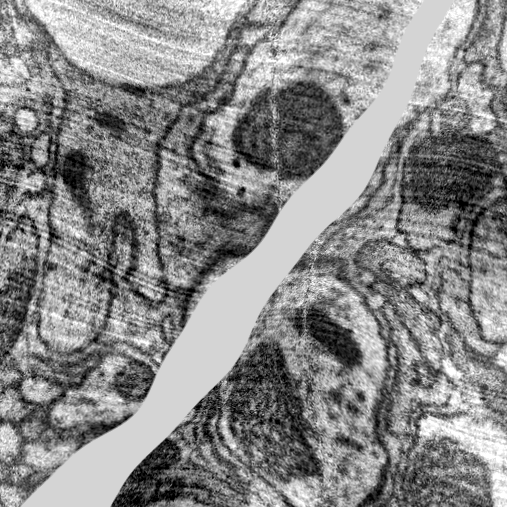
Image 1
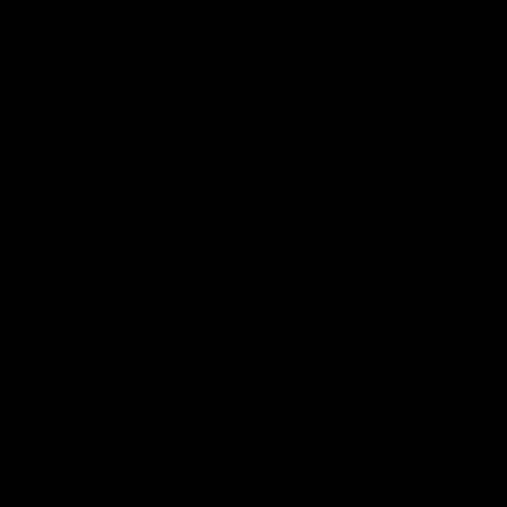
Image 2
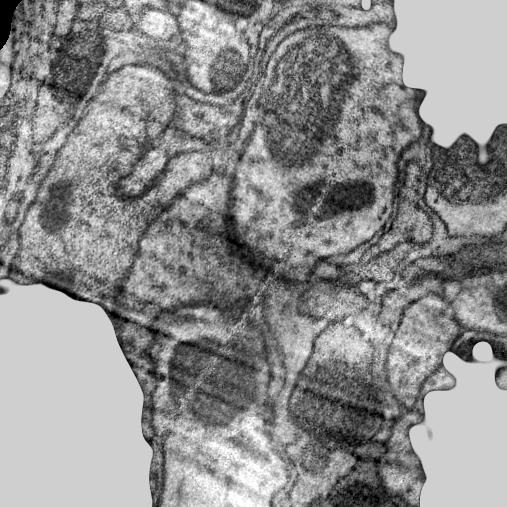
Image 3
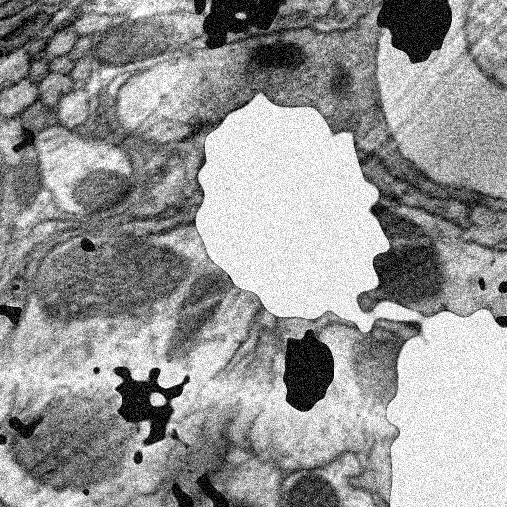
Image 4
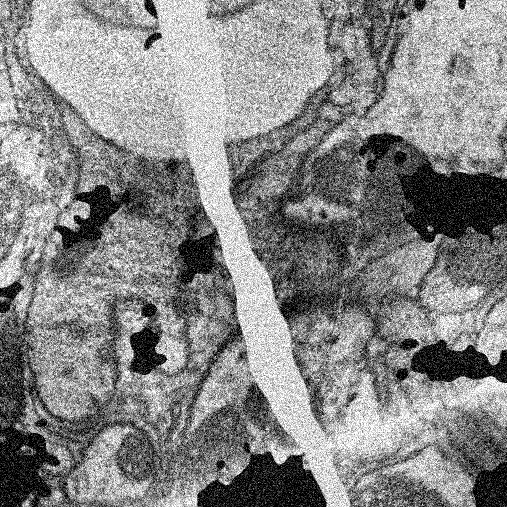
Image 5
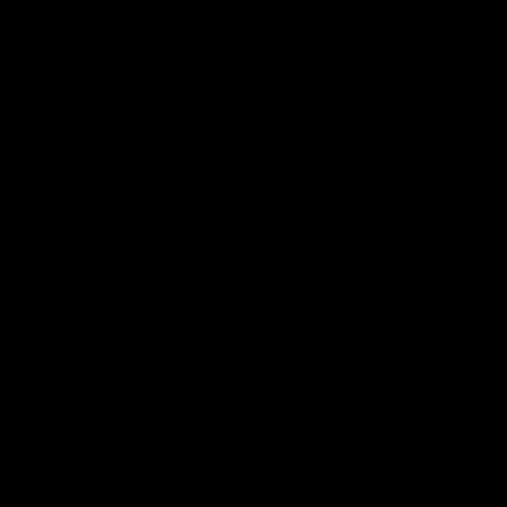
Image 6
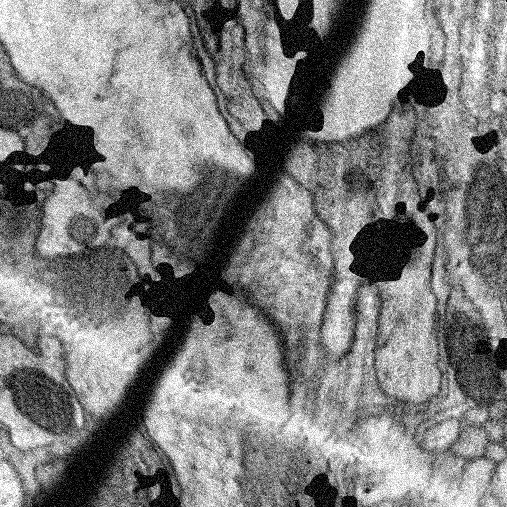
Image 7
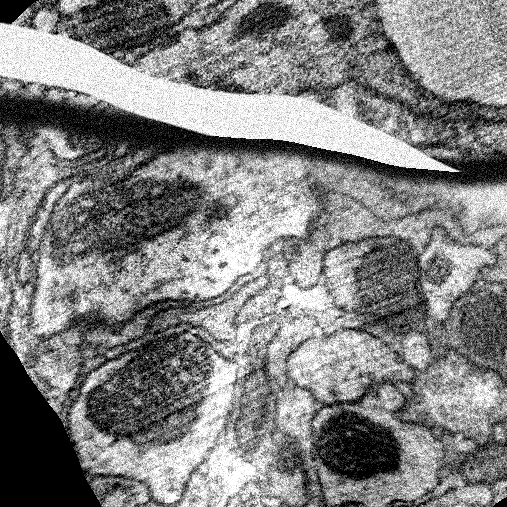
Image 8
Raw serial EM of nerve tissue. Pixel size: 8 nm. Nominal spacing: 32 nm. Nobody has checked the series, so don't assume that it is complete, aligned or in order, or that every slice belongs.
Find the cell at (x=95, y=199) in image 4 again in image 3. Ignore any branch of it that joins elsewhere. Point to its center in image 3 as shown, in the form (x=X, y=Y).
(x=216, y=57)

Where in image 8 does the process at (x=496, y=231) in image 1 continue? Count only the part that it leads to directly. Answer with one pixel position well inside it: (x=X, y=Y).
(x=339, y=365)

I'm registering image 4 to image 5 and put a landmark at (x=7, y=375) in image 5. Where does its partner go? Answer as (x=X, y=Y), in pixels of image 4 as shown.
(x=140, y=44)

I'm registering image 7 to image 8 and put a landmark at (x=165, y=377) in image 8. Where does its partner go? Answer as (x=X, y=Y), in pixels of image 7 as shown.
(x=111, y=488)

